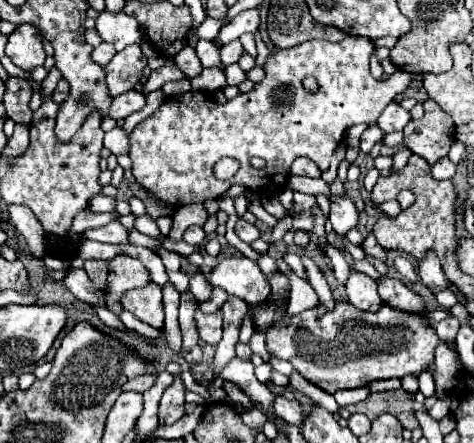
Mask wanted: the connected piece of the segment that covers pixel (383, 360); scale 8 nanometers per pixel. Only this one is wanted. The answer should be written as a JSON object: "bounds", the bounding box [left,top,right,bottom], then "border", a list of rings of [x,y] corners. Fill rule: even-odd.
{"bounds":[248,271,440,393],"border":[[[276,271],[266,275],[270,281],[270,297],[258,305],[248,305],[254,331],[264,333],[270,355],[290,361],[304,379],[316,387],[334,393],[338,389],[364,387],[374,379],[392,379],[418,375],[424,365],[434,361],[434,349],[440,343],[434,325],[426,313],[402,313],[382,303],[378,313],[362,313],[348,299],[334,303],[334,309],[318,303],[300,315],[288,315],[284,305],[290,293],[290,279]]]}

